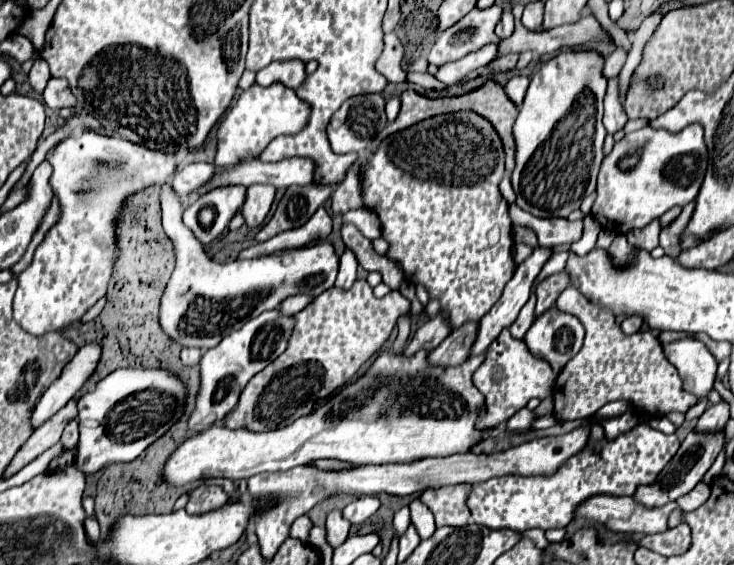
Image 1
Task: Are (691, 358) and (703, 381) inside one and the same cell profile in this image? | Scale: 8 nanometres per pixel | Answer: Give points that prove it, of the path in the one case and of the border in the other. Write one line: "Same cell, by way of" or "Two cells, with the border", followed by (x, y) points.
Same cell, by way of (697, 370)

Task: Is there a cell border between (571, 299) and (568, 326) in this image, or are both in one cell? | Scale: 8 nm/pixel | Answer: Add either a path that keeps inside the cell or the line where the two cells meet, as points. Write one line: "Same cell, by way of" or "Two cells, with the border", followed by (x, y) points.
Two cells, with the border (556, 305), (560, 310), (572, 311), (585, 328), (581, 350), (565, 365), (562, 372), (558, 374)

